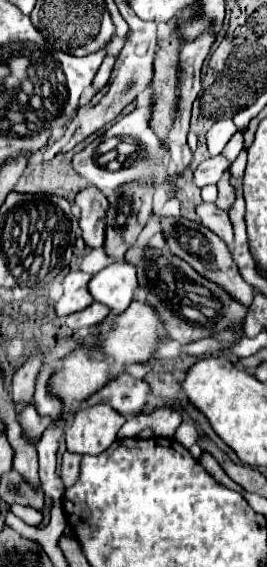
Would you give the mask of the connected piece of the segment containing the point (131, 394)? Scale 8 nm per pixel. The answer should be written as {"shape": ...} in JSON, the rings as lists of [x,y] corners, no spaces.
{"shape":[[[123,372],[123,376],[117,376],[115,380],[109,380],[99,392],[95,392],[95,396],[89,396],[85,400],[85,404],[109,404],[111,408],[115,408],[117,412],[121,412],[123,416],[127,414],[139,414],[145,398],[149,394],[149,384],[143,380],[137,380],[133,376],[129,376],[127,372]]]}

